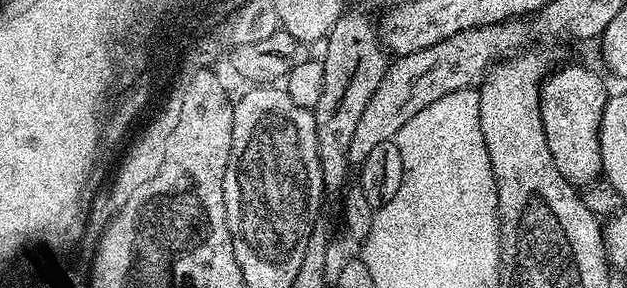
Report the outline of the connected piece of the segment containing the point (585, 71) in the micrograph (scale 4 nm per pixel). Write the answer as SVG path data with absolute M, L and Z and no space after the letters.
M562 67L555 75L547 74L542 84L540 113L544 121L544 137L552 149L552 161L564 177L576 189L585 189L599 182L602 175L600 161L600 121L608 90L602 79L586 67Z

